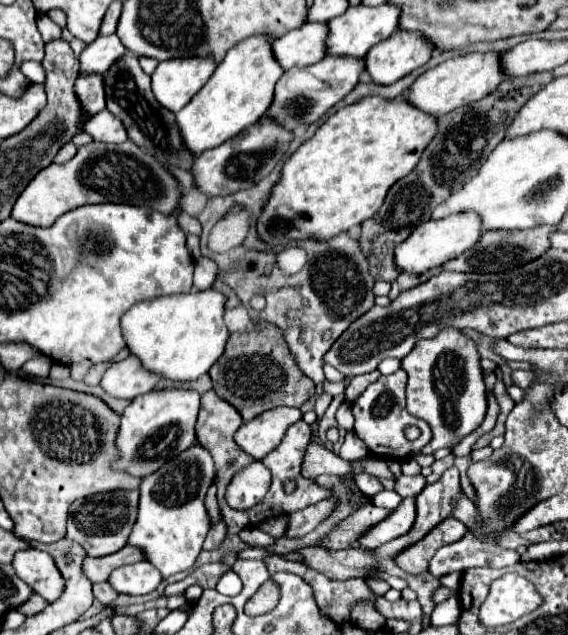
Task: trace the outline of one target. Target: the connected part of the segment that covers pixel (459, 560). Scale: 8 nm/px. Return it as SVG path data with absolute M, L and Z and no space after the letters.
M474 532L468 534L444 548L440 548L434 558L430 560L428 572L440 580L442 576L454 570L468 570L474 566L488 566L488 568L504 568L520 562L520 554L516 550L500 548L492 538L480 540Z

